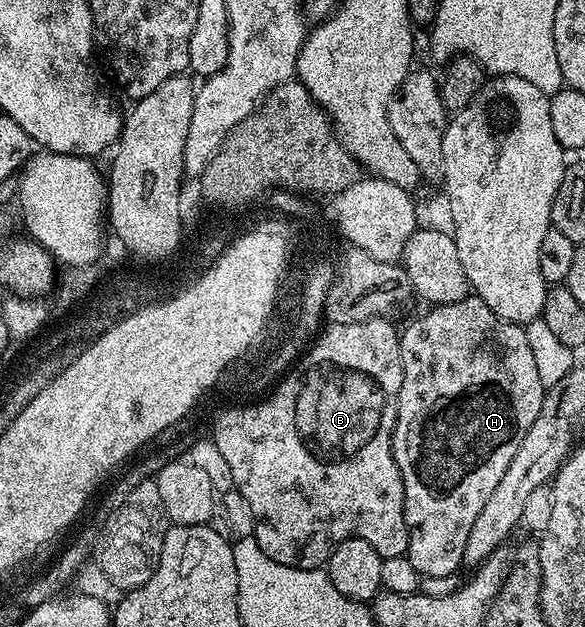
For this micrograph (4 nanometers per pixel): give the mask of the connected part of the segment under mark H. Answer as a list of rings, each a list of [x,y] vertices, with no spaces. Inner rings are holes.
[[[467,296],[464,300],[456,300],[452,304],[443,306],[434,304],[429,309],[427,314],[422,314],[415,322],[408,323],[406,330],[404,326],[400,334],[402,387],[396,408],[396,424],[394,431],[390,433],[392,456],[396,460],[396,468],[400,468],[400,476],[404,484],[404,520],[406,527],[410,529],[410,539],[404,556],[423,579],[446,578],[449,574],[460,570],[464,544],[468,544],[468,532],[472,532],[472,524],[476,524],[476,516],[480,516],[480,511],[484,509],[488,496],[492,496],[496,484],[500,484],[504,472],[508,472],[508,464],[512,464],[512,456],[516,456],[520,443],[524,441],[524,436],[528,436],[528,428],[532,428],[536,416],[540,416],[540,408],[547,391],[547,387],[543,386],[540,376],[536,373],[536,356],[532,356],[528,336],[519,323],[509,322],[496,316],[496,312],[492,312],[492,308],[488,308],[488,304],[484,304],[484,300],[476,296]]]

